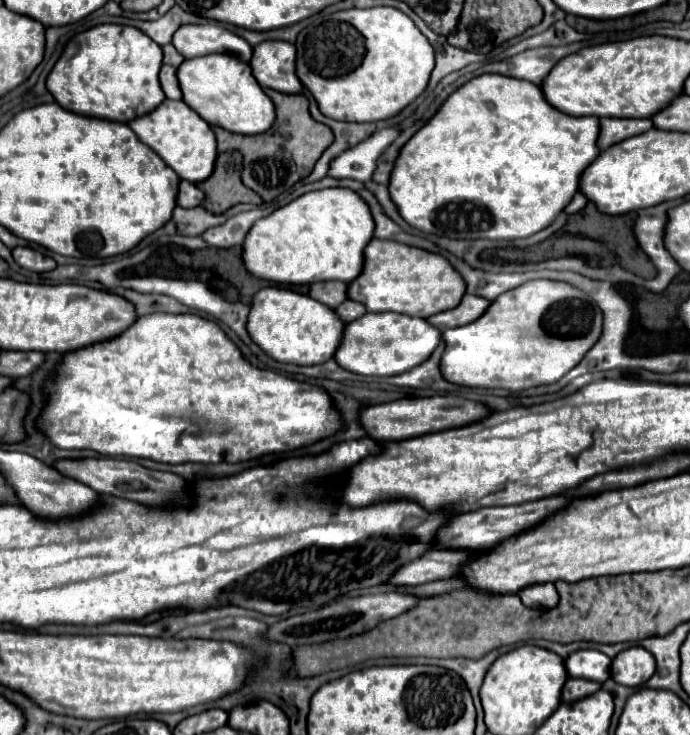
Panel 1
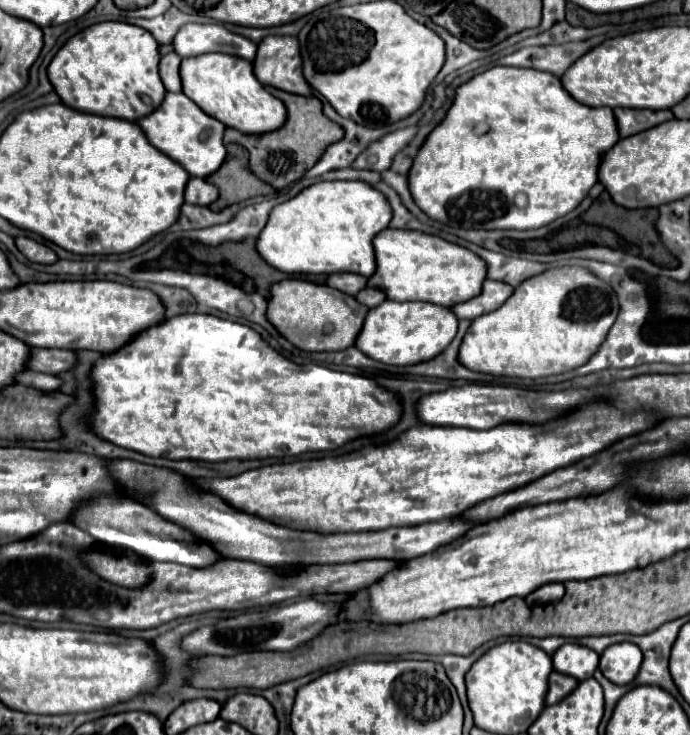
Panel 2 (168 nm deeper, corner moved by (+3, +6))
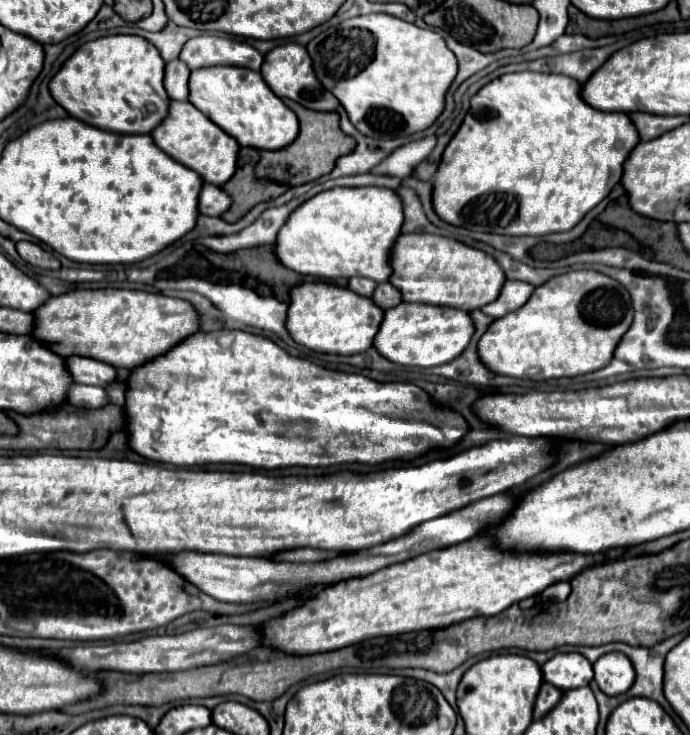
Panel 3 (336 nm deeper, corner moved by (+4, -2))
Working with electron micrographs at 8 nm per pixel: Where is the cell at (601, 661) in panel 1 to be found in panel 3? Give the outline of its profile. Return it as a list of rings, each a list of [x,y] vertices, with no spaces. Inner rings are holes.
[[[576,652],[570,654],[556,654],[542,666],[544,682],[556,686],[558,690],[572,690],[580,686],[588,686],[594,678],[592,664]]]

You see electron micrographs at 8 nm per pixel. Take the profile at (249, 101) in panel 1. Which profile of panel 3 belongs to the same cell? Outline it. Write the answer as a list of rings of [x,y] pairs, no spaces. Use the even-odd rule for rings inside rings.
[[[238,66],[200,68],[190,74],[190,98],[198,110],[202,110],[216,126],[232,134],[240,146],[252,146],[258,150],[280,150],[298,136],[296,114],[268,88],[260,72]]]

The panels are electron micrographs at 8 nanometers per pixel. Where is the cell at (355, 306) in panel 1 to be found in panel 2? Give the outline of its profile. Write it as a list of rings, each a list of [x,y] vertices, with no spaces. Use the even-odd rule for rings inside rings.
[[[365,288],[355,296],[355,300],[361,304],[367,304],[367,308],[373,308],[385,300],[385,294],[381,290],[375,290],[375,288]]]

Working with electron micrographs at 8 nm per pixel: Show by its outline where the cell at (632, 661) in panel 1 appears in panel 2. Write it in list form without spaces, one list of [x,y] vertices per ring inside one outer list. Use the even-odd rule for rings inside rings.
[[[621,642],[605,648],[599,668],[603,676],[615,684],[629,684],[641,666],[641,650],[631,642]]]

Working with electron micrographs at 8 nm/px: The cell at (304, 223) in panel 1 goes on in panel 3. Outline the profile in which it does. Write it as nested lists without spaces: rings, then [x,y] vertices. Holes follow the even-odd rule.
[[[332,188],[298,206],[278,232],[278,260],[304,276],[326,280],[364,276],[384,282],[392,274],[390,254],[404,224],[402,202],[390,188]]]

